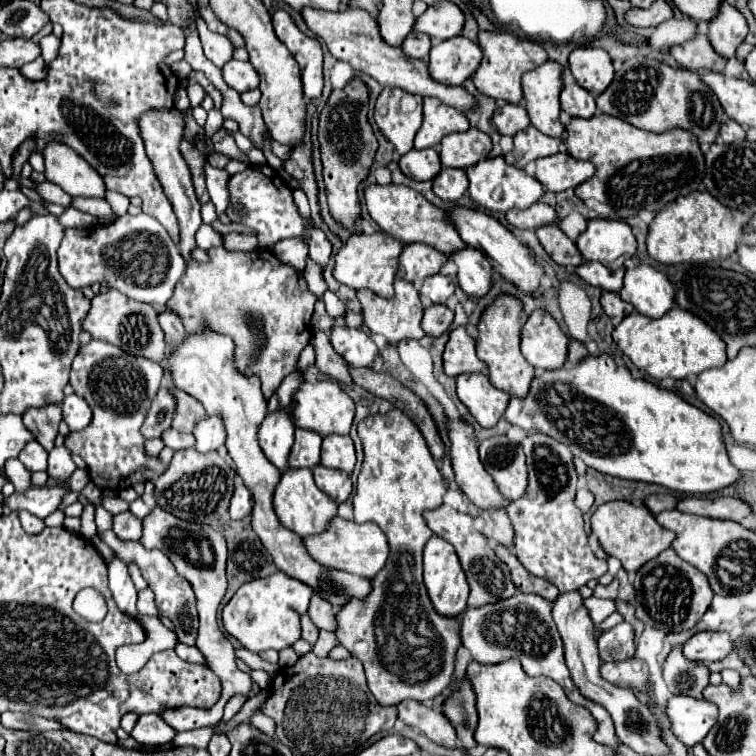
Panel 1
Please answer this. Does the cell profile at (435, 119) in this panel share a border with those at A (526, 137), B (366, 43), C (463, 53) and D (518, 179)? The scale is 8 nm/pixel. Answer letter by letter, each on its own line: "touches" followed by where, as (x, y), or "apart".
A: apart
B: touches (446, 103)
C: apart
D: apart

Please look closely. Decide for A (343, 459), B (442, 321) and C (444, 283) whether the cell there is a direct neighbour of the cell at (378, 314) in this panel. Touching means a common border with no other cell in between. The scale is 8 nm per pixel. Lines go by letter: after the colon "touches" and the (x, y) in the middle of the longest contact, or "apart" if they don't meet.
A: apart
B: touches (421, 321)
C: touches (421, 297)

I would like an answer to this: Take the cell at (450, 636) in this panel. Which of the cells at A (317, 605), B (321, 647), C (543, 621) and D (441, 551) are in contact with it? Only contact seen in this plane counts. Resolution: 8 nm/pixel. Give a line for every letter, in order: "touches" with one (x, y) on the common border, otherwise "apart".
A: touches (335, 620)
B: touches (335, 638)
C: touches (460, 631)
D: touches (425, 585)

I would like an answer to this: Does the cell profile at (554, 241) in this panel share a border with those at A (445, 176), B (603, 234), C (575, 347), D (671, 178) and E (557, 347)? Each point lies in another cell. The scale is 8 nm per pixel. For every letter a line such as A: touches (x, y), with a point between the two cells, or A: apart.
A: apart
B: touches (579, 250)
C: apart
D: apart
E: apart

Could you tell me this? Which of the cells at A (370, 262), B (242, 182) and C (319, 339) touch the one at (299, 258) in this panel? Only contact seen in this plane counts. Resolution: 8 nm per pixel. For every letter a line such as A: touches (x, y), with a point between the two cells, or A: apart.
A: apart
B: touches (294, 237)
C: apart

